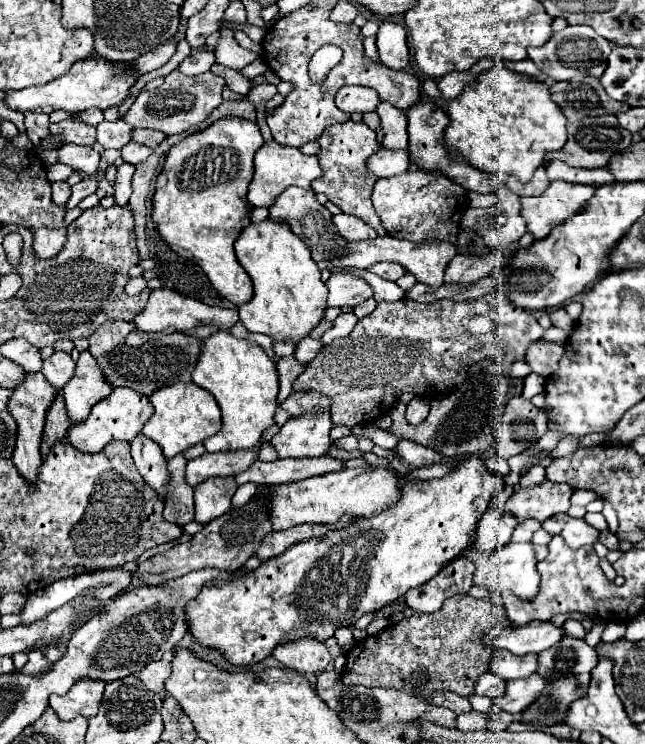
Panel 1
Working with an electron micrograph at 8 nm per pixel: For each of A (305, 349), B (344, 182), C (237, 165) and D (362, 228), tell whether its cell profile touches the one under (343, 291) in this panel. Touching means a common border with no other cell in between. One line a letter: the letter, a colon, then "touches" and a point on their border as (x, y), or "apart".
A: apart
B: apart
C: apart
D: apart

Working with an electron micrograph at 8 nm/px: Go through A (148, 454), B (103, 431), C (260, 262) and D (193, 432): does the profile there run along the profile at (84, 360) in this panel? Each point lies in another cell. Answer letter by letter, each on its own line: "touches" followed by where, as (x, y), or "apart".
A: apart
B: touches (92, 407)
C: apart
D: apart

